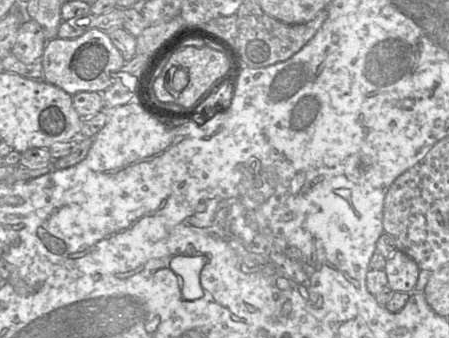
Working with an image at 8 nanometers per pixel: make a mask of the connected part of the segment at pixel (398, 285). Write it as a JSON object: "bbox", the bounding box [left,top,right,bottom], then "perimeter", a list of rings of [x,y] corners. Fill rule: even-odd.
{"bbox":[384,251,420,293],"perimeter":[[[401,251],[386,259],[384,271],[388,279],[388,288],[394,292],[411,293],[418,281],[420,267]]]}

